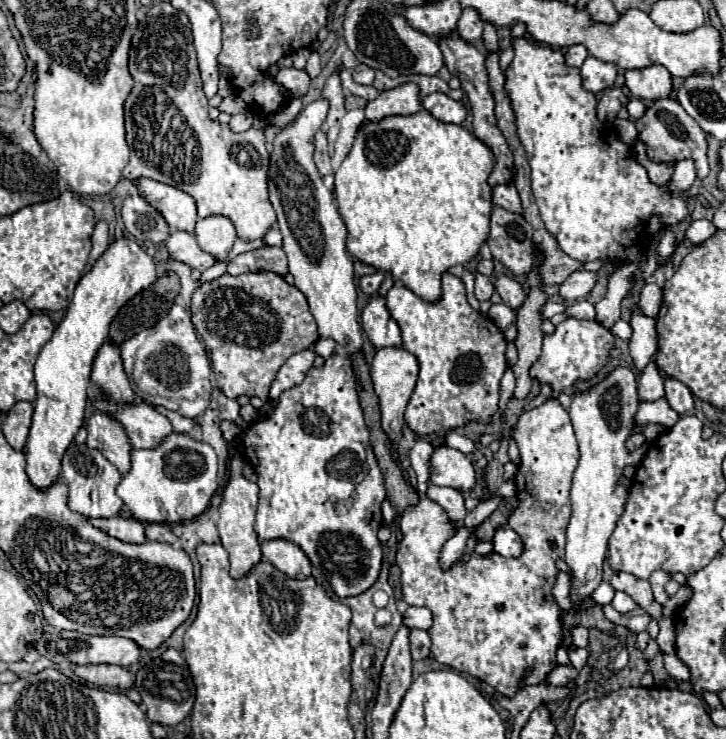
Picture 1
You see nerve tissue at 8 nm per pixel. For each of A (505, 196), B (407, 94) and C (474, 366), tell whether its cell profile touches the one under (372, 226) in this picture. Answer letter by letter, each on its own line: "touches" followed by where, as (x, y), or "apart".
A: touches (491, 197)
B: touches (392, 115)
C: touches (422, 297)

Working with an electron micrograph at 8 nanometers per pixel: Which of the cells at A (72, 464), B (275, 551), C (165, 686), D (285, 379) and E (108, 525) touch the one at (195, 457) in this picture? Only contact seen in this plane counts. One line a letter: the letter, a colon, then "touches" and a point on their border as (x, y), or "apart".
A: touches (117, 494)
B: apart
C: apart
D: apart
E: touches (136, 519)

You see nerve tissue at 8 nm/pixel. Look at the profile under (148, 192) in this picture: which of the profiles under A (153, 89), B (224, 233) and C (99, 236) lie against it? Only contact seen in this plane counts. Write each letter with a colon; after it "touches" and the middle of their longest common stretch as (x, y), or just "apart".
A: touches (175, 187)
B: touches (194, 225)
C: apart

